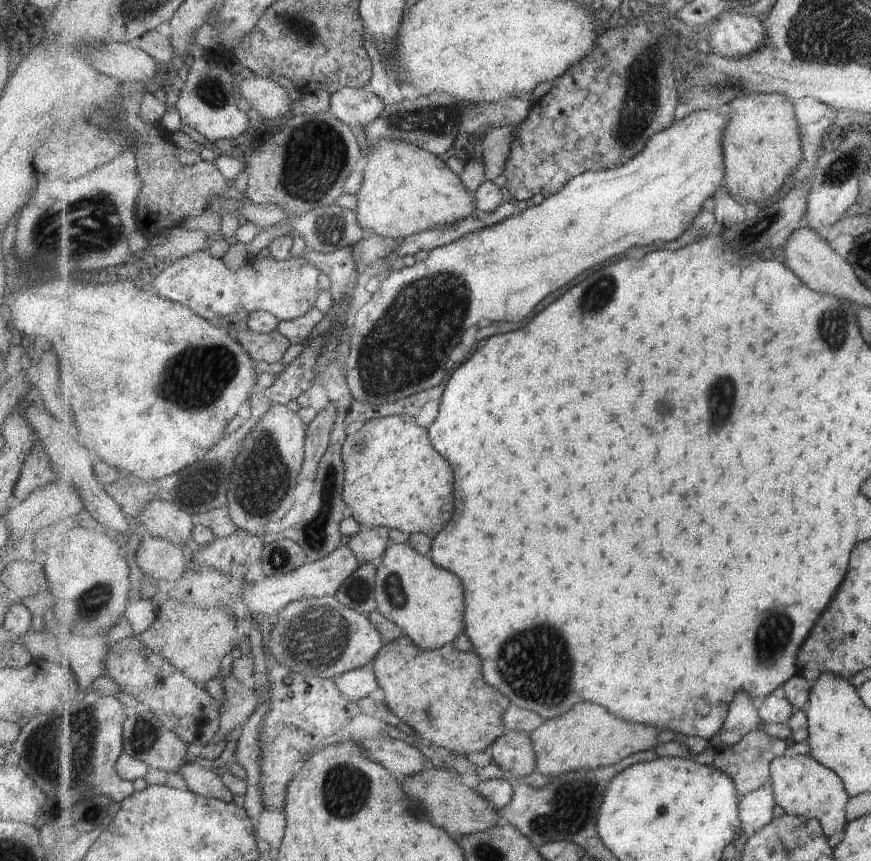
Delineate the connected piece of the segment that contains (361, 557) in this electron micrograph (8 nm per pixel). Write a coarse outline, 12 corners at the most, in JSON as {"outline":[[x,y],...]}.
{"outline":[[387,527],[365,528],[347,546],[360,564],[377,563],[390,542]]}

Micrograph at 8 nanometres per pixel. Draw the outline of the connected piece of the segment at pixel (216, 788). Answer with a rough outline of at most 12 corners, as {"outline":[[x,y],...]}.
{"outline":[[199,760],[179,773],[202,797],[233,803],[233,792]]}

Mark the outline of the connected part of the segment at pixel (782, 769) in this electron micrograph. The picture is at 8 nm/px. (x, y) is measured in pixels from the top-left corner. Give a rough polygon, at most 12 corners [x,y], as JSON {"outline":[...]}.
{"outline":[[812,756],[777,757],[776,804],[817,819],[830,839],[849,823],[852,796]]}

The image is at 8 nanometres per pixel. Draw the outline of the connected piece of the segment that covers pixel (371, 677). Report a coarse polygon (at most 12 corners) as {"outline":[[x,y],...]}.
{"outline":[[372,663],[333,678],[350,701],[380,688]]}

